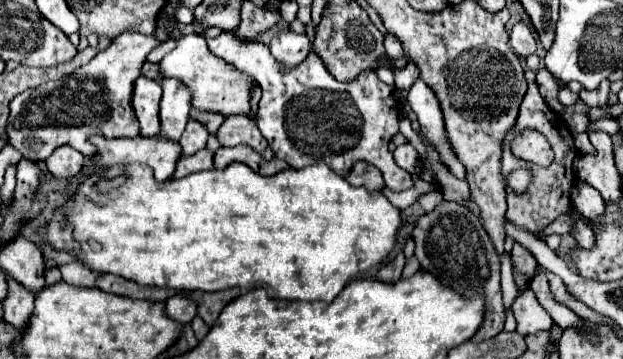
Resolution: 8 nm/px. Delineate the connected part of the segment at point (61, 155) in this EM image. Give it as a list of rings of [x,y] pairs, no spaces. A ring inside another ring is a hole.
[[[59,146],[47,160],[47,170],[55,176],[55,178],[73,178],[81,172],[83,164],[85,164],[85,156],[81,152],[77,152],[71,146]]]

